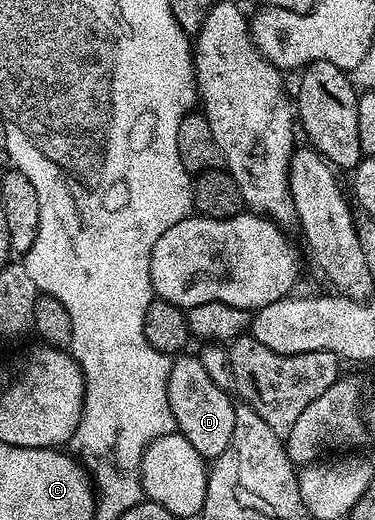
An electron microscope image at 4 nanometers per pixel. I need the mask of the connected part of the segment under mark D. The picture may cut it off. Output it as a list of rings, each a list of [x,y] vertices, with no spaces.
[[[178,355],[171,360],[171,369],[167,377],[166,387],[168,406],[171,407],[172,415],[175,417],[177,432],[182,433],[184,439],[188,439],[188,443],[192,443],[192,447],[196,447],[196,451],[203,459],[213,459],[219,457],[226,450],[232,439],[235,402],[230,401],[226,395],[227,390],[215,383],[212,375],[208,375],[208,371],[204,371],[204,365],[200,363],[200,359],[196,355],[186,356]]]

